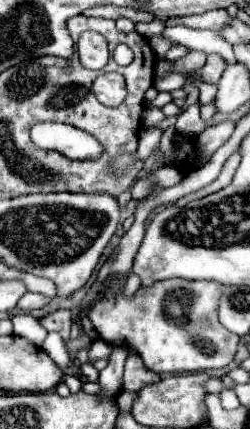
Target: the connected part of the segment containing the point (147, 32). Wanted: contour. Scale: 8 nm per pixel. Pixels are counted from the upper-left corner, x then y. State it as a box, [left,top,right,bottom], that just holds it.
[135,18,165,38]

